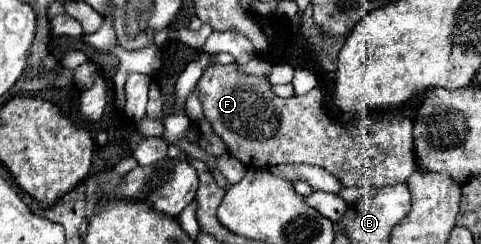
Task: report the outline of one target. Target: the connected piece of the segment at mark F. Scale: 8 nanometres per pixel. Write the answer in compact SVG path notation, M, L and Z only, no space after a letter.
M236 63L208 67L198 81L198 95L212 129L224 139L230 155L246 167L264 169L280 163L318 165L332 173L344 187L386 187L406 183L416 171L412 153L412 121L404 115L360 115L348 121L334 121L324 109L324 93L320 87L314 87L310 93L300 97L294 95L290 99L280 99L274 95L268 77L242 73Z

